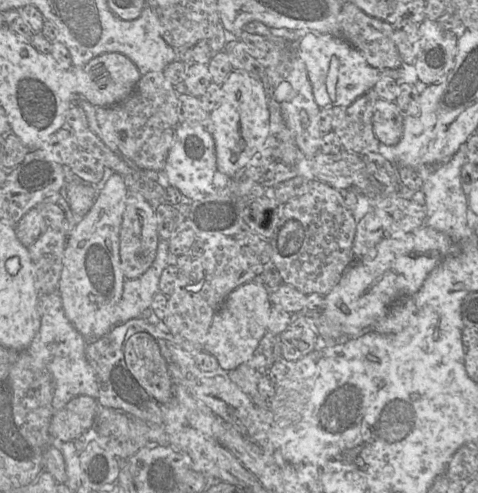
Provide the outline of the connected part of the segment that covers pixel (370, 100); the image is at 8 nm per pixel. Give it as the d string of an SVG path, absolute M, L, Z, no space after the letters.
M371 89L350 105L334 108L332 131L338 136L344 150L360 156L378 153L380 142L372 125L377 99L376 93Z

